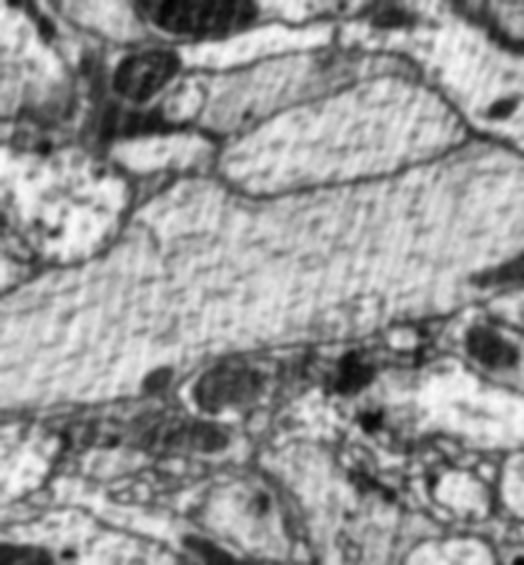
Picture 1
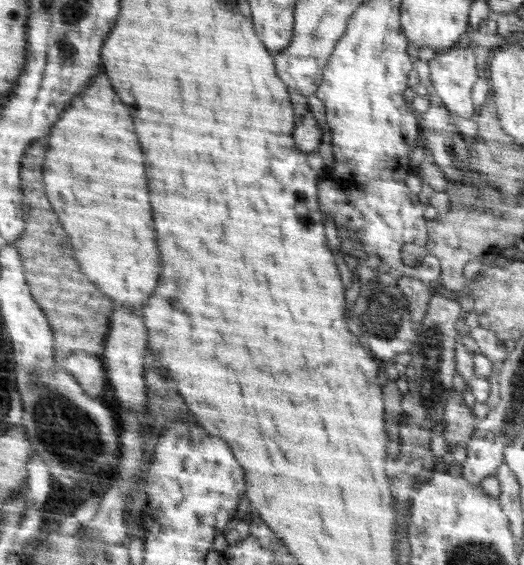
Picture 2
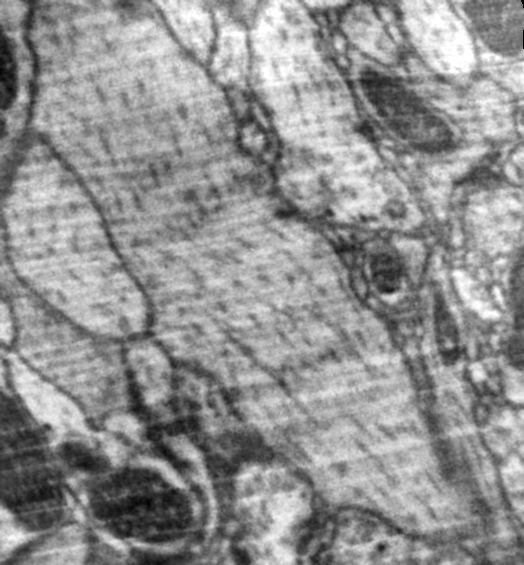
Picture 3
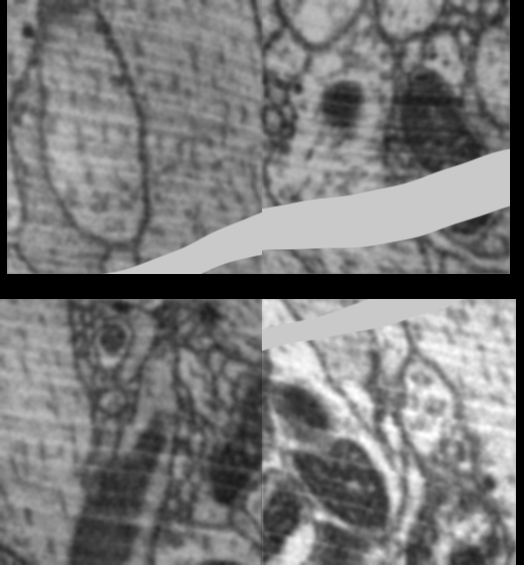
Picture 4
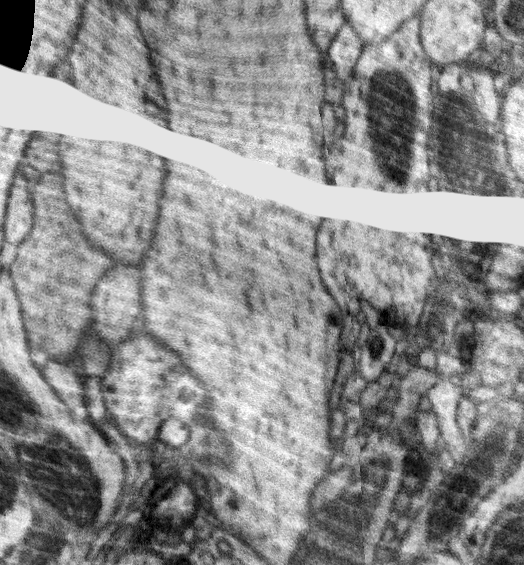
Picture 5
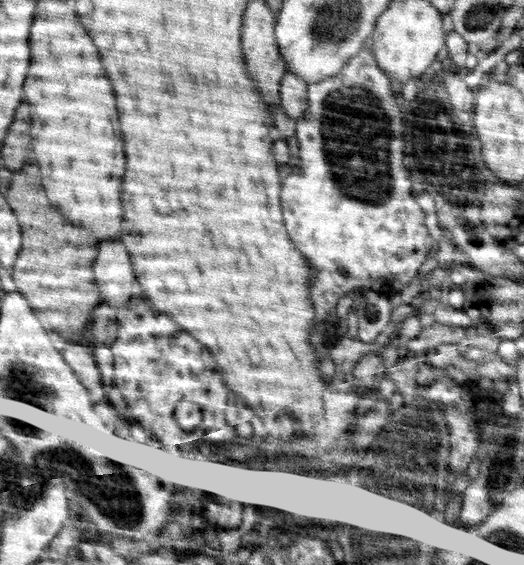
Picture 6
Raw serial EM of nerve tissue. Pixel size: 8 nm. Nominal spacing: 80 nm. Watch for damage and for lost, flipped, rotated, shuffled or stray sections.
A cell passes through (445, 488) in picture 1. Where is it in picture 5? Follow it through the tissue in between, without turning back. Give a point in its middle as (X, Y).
(487, 101)

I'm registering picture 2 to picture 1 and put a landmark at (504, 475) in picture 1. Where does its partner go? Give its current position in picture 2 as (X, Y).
(429, 31)

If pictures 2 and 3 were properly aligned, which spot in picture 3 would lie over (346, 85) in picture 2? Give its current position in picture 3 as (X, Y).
(271, 60)

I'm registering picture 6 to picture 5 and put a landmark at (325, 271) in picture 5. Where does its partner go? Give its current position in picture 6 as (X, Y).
(295, 224)

